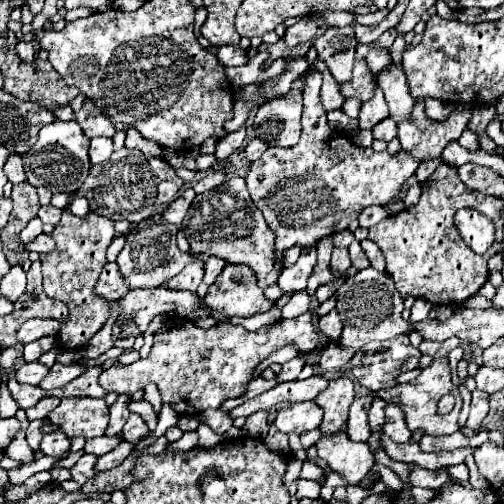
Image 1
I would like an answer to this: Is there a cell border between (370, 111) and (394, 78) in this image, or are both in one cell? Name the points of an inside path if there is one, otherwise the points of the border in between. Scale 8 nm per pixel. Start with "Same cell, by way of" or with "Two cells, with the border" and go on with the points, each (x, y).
Two cells, with the border (378, 87), (382, 88), (386, 103), (388, 104), (389, 118)

